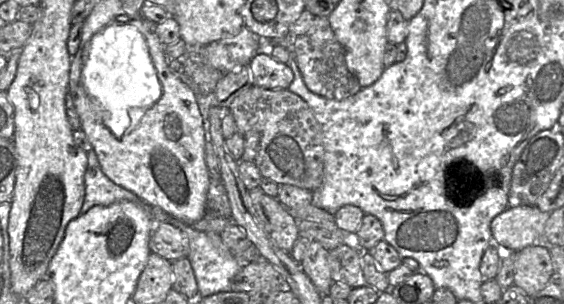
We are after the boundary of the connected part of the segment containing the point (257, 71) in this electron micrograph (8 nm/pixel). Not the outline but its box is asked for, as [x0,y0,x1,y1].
[249,52,294,89]

